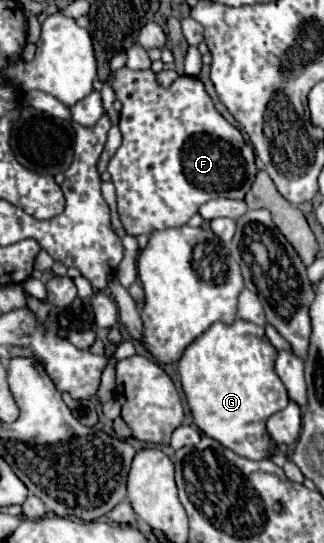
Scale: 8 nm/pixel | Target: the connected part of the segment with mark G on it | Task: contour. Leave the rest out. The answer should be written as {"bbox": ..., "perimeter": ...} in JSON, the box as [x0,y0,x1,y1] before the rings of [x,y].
{"bbox":[177,318,289,460],"perimeter":[[[237,318],[233,324],[215,322],[185,348],[177,362],[181,386],[195,424],[207,436],[249,460],[271,456],[275,444],[267,436],[265,422],[289,402],[287,388],[273,368],[275,356],[277,350],[267,340],[265,330]]]}

